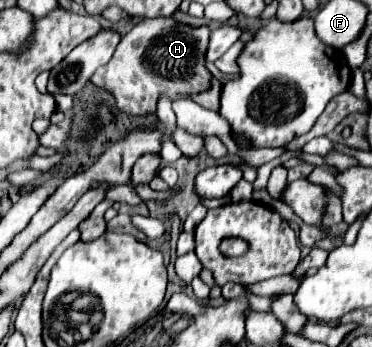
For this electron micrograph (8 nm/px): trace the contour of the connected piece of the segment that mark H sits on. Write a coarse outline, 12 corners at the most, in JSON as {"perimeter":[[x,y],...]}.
{"perimeter":[[141,20],[91,82],[131,116],[209,82],[209,28]]}

